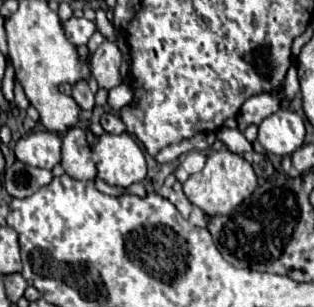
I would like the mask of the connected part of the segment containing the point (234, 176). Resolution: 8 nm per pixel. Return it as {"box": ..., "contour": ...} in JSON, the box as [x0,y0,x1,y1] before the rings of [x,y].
{"box":[183,151,257,217],"contour":[[[213,151],[207,157],[203,171],[191,175],[183,183],[187,199],[211,217],[231,213],[243,199],[247,199],[255,191],[255,187],[257,187],[257,177],[253,173],[253,167],[241,155],[235,155],[231,151]]]}

